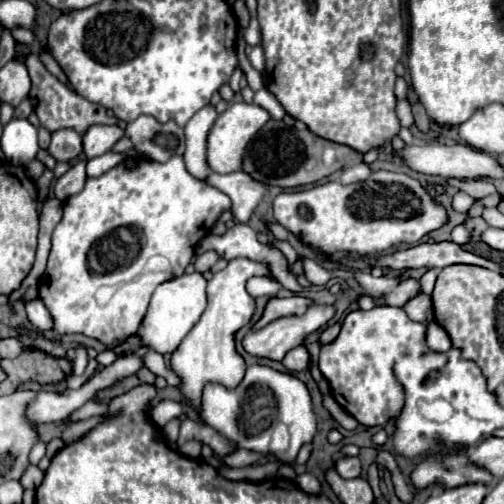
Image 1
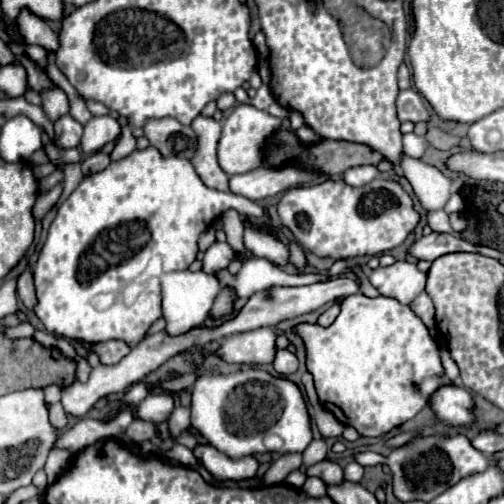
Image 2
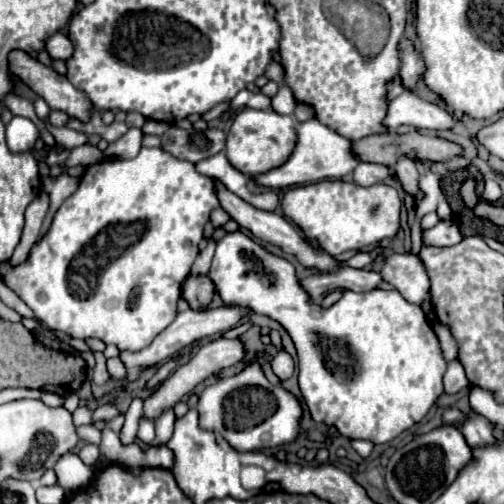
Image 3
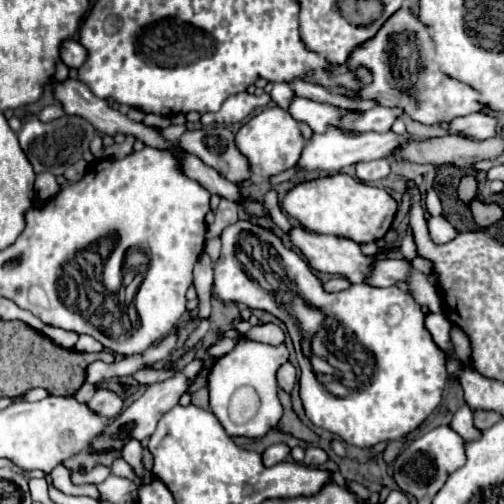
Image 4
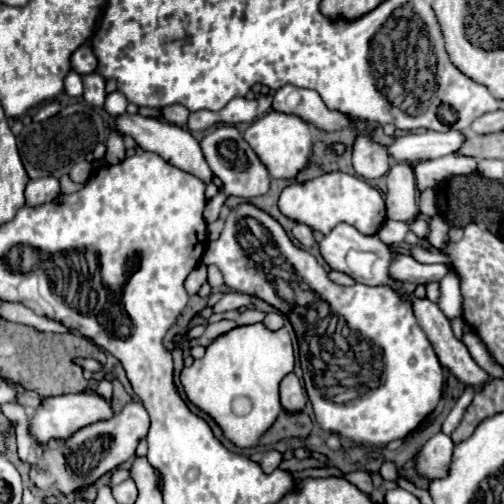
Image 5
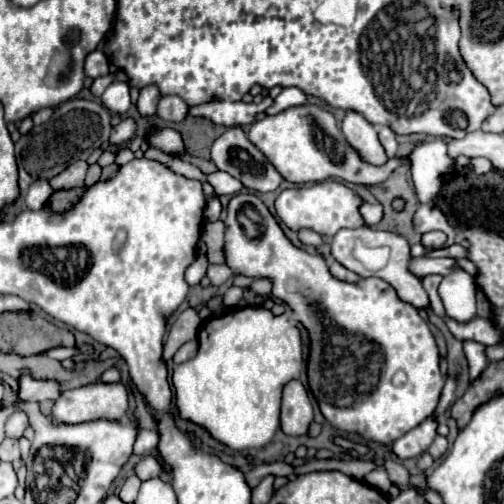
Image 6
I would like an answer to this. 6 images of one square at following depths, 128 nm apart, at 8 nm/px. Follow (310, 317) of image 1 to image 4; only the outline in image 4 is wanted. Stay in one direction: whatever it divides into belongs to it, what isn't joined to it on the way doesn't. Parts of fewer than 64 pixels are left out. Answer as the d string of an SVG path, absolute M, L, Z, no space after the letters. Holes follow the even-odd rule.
M192 360L192 362L188 362L186 366L182 366L182 370L176 370L172 378L148 386L138 400L134 400L116 420L112 420L112 422L106 426L106 432L94 440L94 448L98 450L98 448L108 448L108 446L112 446L114 450L120 450L122 444L124 444L124 438L144 440L144 438L152 436L152 432L156 430L156 424L158 424L160 416L166 414L172 406L178 404L180 396L188 390L188 386L194 382L194 378L196 378L202 370L204 370L204 360Z

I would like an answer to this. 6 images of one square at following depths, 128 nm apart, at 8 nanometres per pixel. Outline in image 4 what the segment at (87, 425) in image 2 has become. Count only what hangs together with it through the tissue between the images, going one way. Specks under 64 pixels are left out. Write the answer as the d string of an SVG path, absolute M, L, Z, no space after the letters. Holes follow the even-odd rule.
M96 390L94 398L88 402L88 408L92 408L92 412L96 412L108 420L114 420L116 416L120 416L124 402L118 394L114 394L110 390Z

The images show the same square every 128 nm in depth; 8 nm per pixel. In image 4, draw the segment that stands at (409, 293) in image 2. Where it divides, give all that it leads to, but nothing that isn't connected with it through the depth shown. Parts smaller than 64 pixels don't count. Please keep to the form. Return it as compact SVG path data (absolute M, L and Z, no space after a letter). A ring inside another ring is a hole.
M410 268L410 274L408 274L406 284L408 284L408 288L410 288L412 298L414 298L420 306L426 306L430 312L442 312L442 300L440 300L440 296L438 296L438 290L436 290L436 286L428 280L426 274Z

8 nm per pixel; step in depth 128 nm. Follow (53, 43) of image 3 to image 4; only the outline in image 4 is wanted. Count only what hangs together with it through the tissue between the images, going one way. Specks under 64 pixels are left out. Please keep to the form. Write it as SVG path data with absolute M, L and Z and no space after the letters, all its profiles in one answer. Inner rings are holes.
M64 40L60 44L60 60L68 66L68 68L80 68L86 60L86 50L78 40Z

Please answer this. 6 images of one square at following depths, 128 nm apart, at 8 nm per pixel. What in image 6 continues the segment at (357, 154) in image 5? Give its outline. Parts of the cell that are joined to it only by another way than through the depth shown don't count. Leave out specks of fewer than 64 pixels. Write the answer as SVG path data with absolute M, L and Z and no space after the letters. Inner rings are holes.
M346 112L346 118L342 122L342 132L348 144L358 152L358 156L364 162L374 164L374 166L382 166L388 162L388 154L376 134L376 126L364 120L362 114Z

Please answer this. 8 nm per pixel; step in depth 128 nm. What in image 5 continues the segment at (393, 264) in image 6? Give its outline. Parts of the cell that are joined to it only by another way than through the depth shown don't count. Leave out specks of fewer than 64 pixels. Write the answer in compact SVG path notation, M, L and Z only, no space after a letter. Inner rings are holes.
M338 224L330 234L326 234L318 242L318 248L320 248L322 258L326 260L326 264L332 270L344 272L360 284L368 284L368 286L386 284L386 286L392 286L392 288L400 288L398 282L394 282L388 276L388 268L390 268L390 262L394 258L394 252L392 252L390 246L380 242L378 236L364 236L356 228L352 228L350 224ZM408 294L408 298L412 300L416 320L418 320L420 328L426 332L426 336L428 336L428 340L430 340L430 344L432 344L432 348L434 348L438 360L440 360L440 364L442 364L444 368L448 368L464 386L470 386L470 388L474 388L476 392L478 392L480 388L484 388L484 384L490 380L490 376L472 360L472 356L468 354L468 348L452 334L450 320L442 314L442 310L440 310L434 302L430 302L428 298L426 298L426 300L418 300L414 294Z

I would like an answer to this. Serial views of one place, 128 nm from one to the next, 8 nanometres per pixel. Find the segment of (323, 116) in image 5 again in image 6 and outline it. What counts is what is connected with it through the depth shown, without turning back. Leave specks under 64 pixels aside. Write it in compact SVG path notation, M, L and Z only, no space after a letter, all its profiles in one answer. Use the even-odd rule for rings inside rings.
M290 86L290 88L282 88L282 92L276 96L274 104L266 110L266 114L278 114L286 108L292 108L292 106L302 106L302 104L308 104L308 98L306 94L296 88L296 86Z

